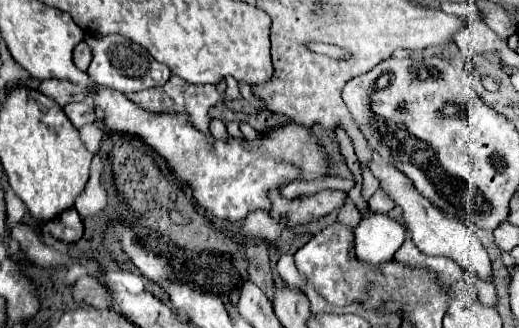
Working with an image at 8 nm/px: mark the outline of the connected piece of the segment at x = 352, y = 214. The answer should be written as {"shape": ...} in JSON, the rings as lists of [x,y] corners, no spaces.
{"shape":[[[347,199],[349,203],[345,203],[345,207],[339,211],[339,217],[337,217],[337,221],[341,221],[341,223],[349,223],[351,227],[355,227],[357,223],[359,223],[359,211],[357,211],[357,207],[353,205],[353,201],[351,199]]]}

